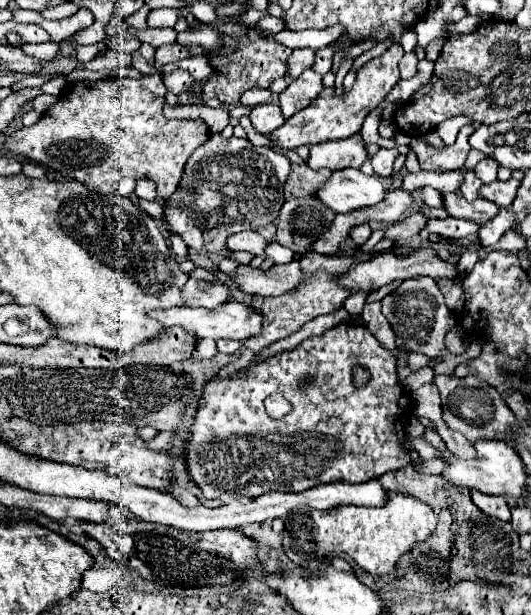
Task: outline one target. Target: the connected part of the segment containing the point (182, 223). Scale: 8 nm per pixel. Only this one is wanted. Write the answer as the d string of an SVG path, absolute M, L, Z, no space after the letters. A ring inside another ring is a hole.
M211 134L205 144L201 144L187 160L179 188L171 198L163 204L163 220L169 224L169 232L183 238L183 242L197 250L220 254L229 258L231 253L225 248L225 240L231 234L243 230L257 230L259 226L271 224L279 216L279 208L283 206L283 184L289 176L291 162L265 146L253 146L247 138L223 138L221 134Z

